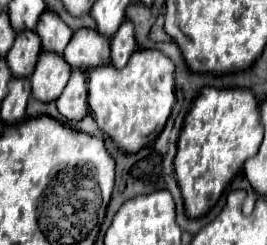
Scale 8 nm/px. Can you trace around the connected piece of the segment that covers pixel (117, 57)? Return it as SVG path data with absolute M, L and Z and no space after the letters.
M124 20L118 32L112 36L112 64L116 68L126 66L128 58L136 48L138 44L134 38L134 24L130 24L130 20Z

